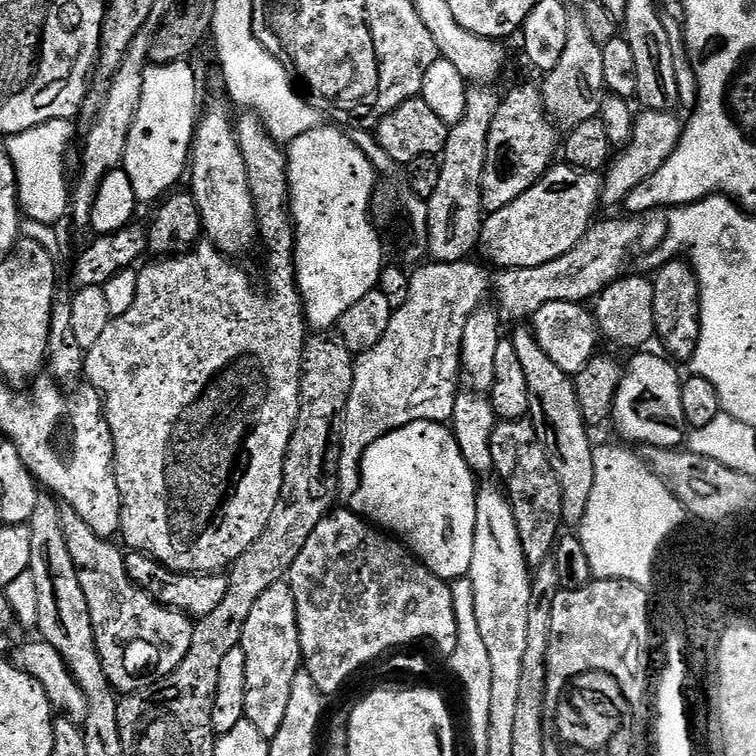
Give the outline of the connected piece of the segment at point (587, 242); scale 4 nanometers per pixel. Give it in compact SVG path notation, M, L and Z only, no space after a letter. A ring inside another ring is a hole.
M597 219L584 237L566 254L562 254L562 258L554 258L554 262L546 262L542 266L506 268L497 271L496 300L500 303L499 311L505 317L508 315L512 320L520 320L516 322L524 322L532 318L535 312L547 303L581 303L599 296L609 284L620 279L627 269L624 267L632 256L632 247L639 242L643 232L645 249L651 250L657 247L663 239L664 224L661 219L646 225L645 228L636 221L639 219L624 219L628 220Z

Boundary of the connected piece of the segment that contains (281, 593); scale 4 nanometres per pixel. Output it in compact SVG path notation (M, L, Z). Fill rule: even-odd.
M287 582L270 586L270 590L266 590L258 602L254 602L254 610L250 610L250 618L246 618L244 628L240 631L238 647L246 654L244 719L253 723L259 734L271 741L278 734L282 718L285 717L294 678L302 670L298 614L292 587Z

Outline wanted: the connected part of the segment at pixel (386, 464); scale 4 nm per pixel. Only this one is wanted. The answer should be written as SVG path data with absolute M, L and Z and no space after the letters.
M419 420L401 428L395 428L395 430L386 434L384 437L378 438L372 445L363 449L361 456L364 457L360 460L360 482L354 488L355 491L360 493L360 496L357 496L354 491L351 493L351 496L356 500L356 507L352 511L354 512L358 508L364 508L364 511L360 515L365 520L375 522L383 531L401 541L409 553L415 556L421 564L429 568L438 579L451 582L467 577L471 570L471 558L474 557L475 512L478 499L478 481L476 482L476 480L478 480L478 476L477 473L472 471L472 467L468 465L466 458L462 458L462 450L458 446L456 436L453 434L451 427L445 426L443 423L435 420Z

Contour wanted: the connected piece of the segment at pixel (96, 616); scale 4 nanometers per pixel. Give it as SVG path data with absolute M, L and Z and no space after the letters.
M64 506L61 509L61 512L58 512L58 519L62 522L66 550L70 550L70 558L74 558L74 566L78 570L78 582L82 585L82 594L86 594L86 606L90 606L90 622L94 626L98 654L102 658L102 670L106 670L106 678L117 693L141 692L144 688L155 684L157 680L169 676L184 661L190 650L194 631L193 621L185 613L159 604L148 592L130 582L124 565L125 553L119 552L112 545L111 539L94 534L94 530L90 530L90 526L82 522L82 518L73 508Z

